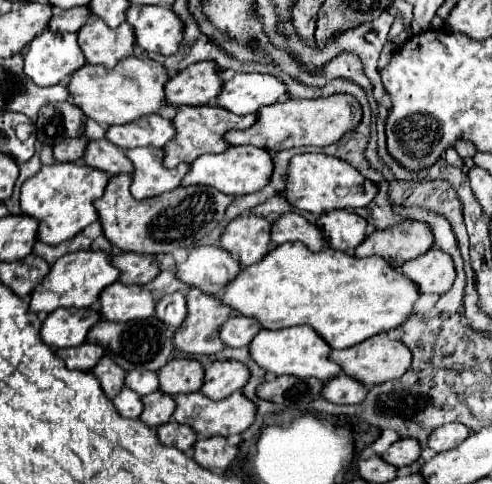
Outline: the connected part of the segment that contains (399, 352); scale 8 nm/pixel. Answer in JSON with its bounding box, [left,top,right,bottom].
[331,333,413,387]

